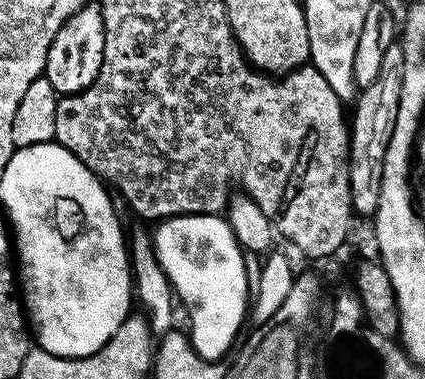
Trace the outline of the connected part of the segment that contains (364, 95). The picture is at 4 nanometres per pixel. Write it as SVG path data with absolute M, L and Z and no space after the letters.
M394 41L384 51L383 61L375 82L364 88L357 97L355 115L351 117L349 143L349 190L354 214L358 218L372 218L379 207L379 187L383 175L383 157L389 142L390 131L397 118L399 89L402 83L403 51L400 42Z

